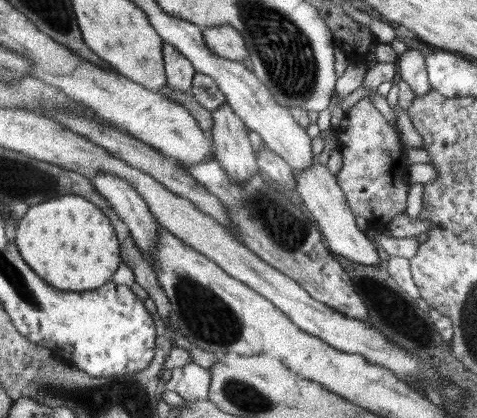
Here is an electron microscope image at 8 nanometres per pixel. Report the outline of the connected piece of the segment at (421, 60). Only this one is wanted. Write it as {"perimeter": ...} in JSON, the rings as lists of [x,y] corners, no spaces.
{"perimeter":[[[409,48],[399,55],[400,77],[412,88],[415,97],[420,97],[432,90],[428,81],[425,57],[416,48]]]}

